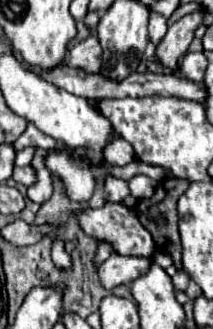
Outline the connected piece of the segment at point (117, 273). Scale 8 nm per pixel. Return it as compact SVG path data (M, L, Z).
M111 252L111 256L99 266L101 284L109 290L119 284L131 284L139 272L147 272L147 264L151 264L149 258L121 256L117 252Z

